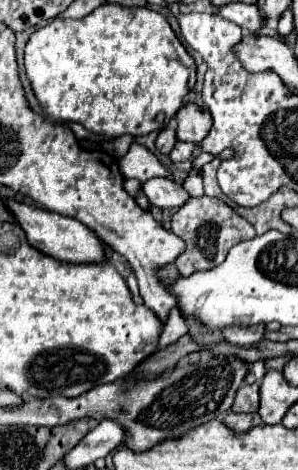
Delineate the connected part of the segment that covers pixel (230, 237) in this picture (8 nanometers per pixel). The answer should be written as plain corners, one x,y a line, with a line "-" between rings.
200,197
188,201
188,205
180,207
172,217
172,233
176,233
180,239
186,241
186,251
176,259
176,267
182,277
190,277
196,271
208,271
222,263
228,255
228,251
240,243
256,237
254,227
238,217
232,207
228,207
218,197

